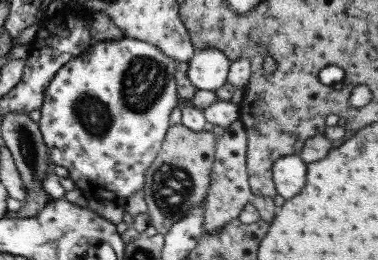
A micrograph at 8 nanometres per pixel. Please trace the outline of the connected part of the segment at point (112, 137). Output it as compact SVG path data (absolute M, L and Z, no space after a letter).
M124 37L121 40L97 41L91 47L82 52L79 56L66 62L53 77L53 80L46 88L44 101L41 104L41 118L38 122L44 143L51 154L51 160L57 166L64 166L69 171L69 176L73 180L76 188L82 191L87 200L112 200L121 204L125 203L128 196L133 192L144 188L144 178L146 170L157 158L157 153L161 150L162 142L165 138L167 129L171 126L169 115L173 108L177 107L179 99L176 85L176 66L178 61L165 56L153 43L143 42L141 39Z

